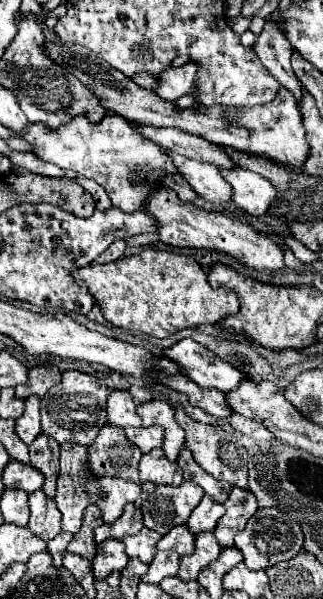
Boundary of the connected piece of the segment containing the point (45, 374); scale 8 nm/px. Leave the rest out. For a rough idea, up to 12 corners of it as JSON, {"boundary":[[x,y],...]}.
{"boundary":[[52,365],[30,369],[28,387],[44,397],[60,383],[60,369]]}

